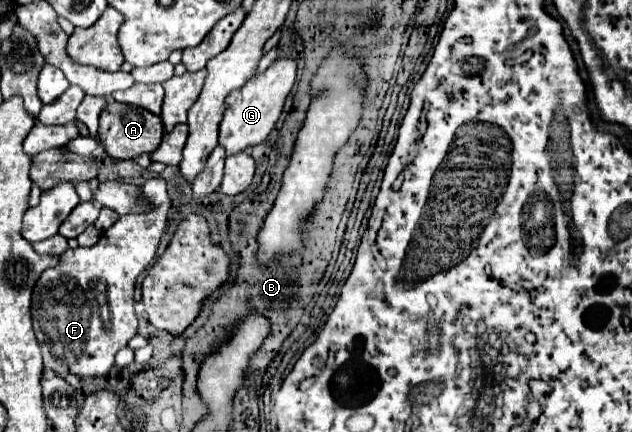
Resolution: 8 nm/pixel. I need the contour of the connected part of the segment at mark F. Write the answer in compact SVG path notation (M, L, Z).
M148 179L142 191L144 197L156 205L154 211L120 217L108 231L102 233L94 247L68 249L56 267L46 269L40 275L34 287L32 323L42 347L44 367L58 371L62 377L108 375L114 365L116 351L136 335L136 277L154 259L170 209L164 179Z

